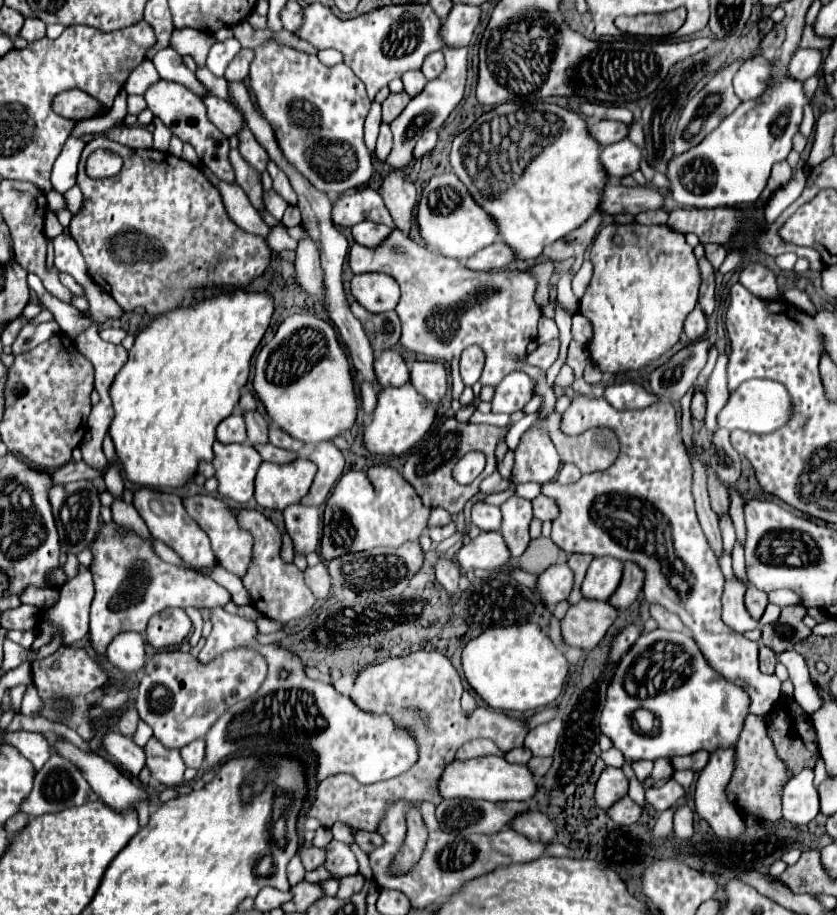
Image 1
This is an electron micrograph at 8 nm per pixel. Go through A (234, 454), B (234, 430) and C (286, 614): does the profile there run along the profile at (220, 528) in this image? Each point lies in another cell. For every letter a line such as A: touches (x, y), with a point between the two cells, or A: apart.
A: touches (223, 499)
B: apart
C: touches (250, 534)

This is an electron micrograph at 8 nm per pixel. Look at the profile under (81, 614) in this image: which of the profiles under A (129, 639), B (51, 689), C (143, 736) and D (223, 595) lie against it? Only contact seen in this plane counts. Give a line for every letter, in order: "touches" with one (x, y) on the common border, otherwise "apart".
A: apart
B: touches (69, 645)
C: apart
D: touches (92, 599)

